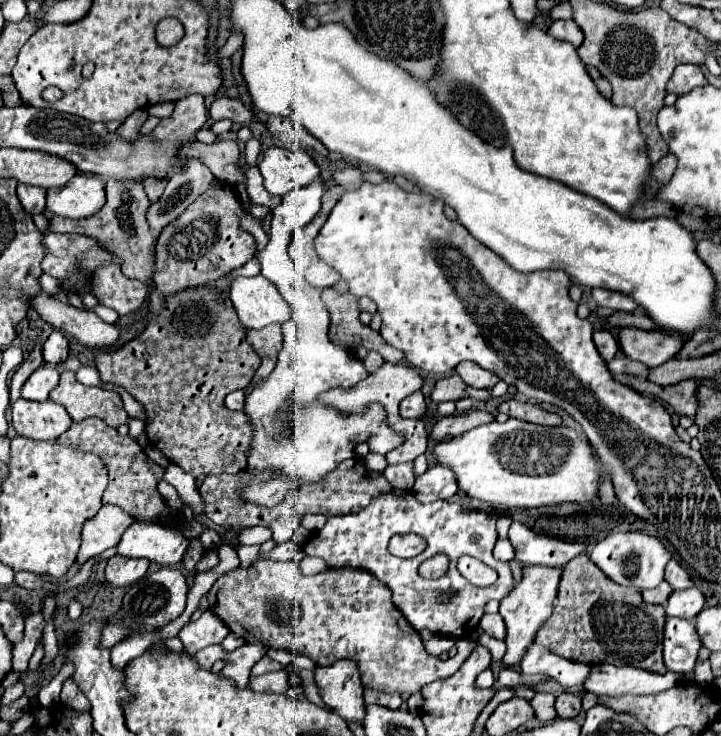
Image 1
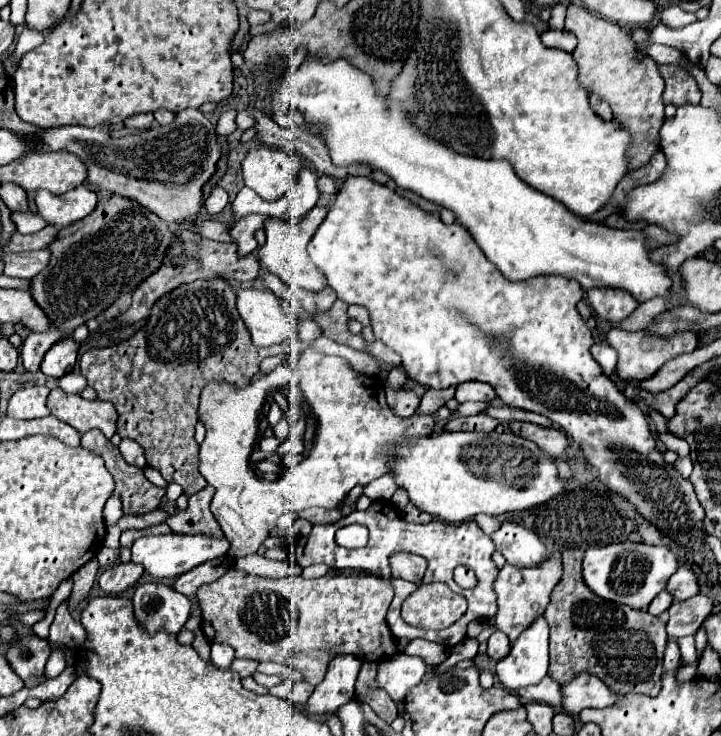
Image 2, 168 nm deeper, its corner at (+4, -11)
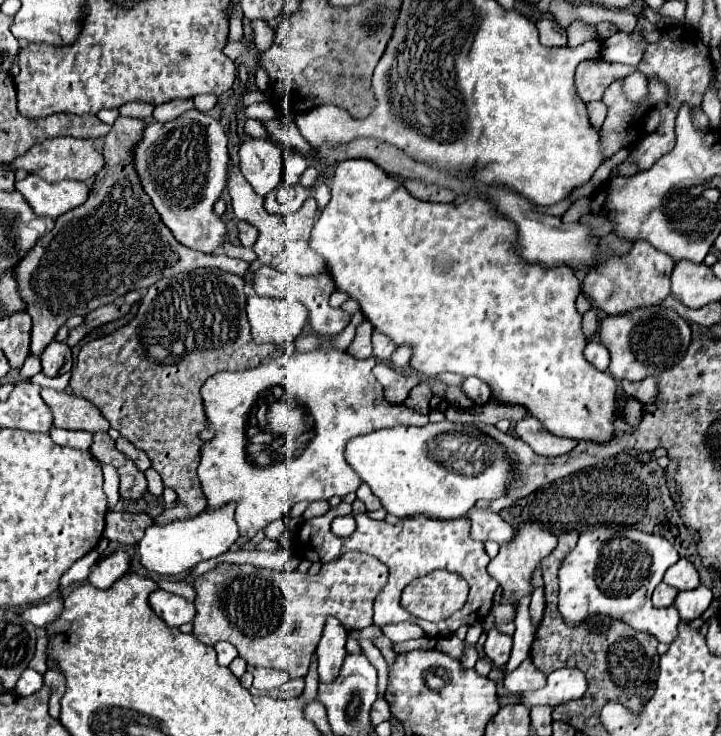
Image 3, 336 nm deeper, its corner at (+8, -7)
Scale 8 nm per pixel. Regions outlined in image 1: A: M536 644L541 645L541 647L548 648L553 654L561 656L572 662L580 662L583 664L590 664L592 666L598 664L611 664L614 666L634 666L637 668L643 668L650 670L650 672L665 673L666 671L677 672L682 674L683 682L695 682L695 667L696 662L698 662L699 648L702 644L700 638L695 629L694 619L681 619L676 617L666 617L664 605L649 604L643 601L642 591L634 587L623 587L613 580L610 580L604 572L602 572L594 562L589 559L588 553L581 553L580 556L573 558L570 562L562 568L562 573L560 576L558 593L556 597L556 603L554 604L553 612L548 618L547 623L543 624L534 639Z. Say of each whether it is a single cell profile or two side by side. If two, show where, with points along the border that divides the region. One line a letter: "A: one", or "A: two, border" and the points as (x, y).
A: two, border (666, 617), (663, 624), (661, 641), (661, 654), (666, 670)

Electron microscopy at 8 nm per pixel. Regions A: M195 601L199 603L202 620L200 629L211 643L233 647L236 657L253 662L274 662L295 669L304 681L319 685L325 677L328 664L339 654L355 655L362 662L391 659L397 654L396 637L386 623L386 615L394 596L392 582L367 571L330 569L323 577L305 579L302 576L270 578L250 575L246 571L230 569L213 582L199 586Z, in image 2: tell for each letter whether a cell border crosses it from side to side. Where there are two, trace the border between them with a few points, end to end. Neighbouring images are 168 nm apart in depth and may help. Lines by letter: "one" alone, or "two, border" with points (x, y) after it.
A: one

